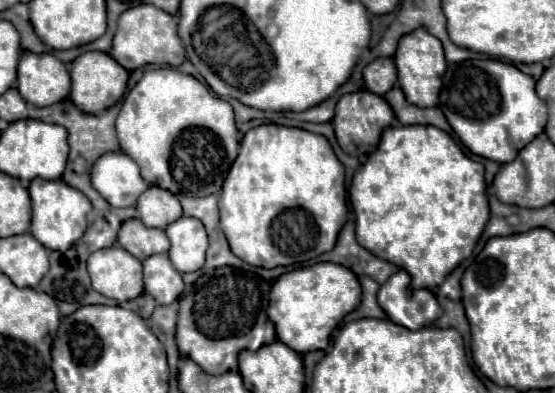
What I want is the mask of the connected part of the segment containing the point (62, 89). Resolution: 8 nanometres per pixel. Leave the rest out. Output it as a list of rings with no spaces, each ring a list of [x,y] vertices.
[[[24,52],[18,64],[18,92],[40,108],[60,102],[70,92],[70,74],[54,56]]]

